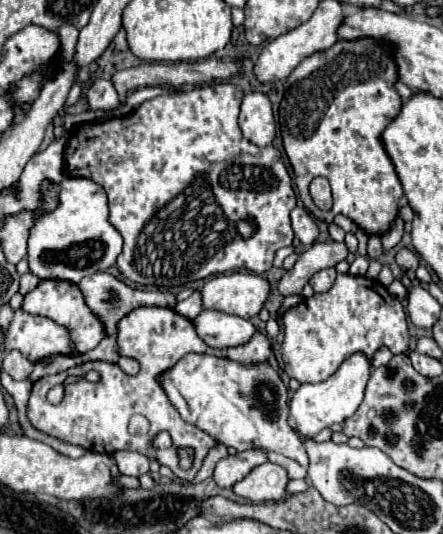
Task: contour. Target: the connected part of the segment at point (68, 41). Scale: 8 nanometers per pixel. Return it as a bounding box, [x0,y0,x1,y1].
[57,24,79,62]

